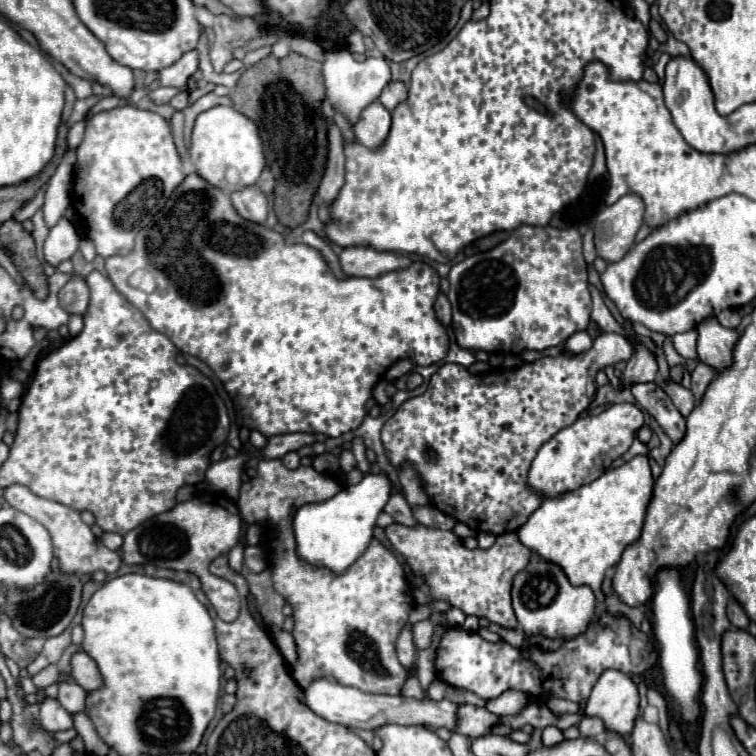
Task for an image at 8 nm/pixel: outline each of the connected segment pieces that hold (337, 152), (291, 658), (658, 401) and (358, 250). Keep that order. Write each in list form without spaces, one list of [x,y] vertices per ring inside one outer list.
[[[329,125],[329,159],[327,159],[327,169],[325,169],[325,175],[321,179],[321,185],[319,185],[319,191],[317,191],[317,197],[331,205],[341,187],[345,185],[345,155],[343,155],[343,139],[341,139],[341,133],[337,129],[337,125]]]
[[[275,631],[275,643],[277,643],[281,655],[285,657],[285,661],[289,665],[295,665],[297,663],[297,645],[295,645],[291,633],[287,633],[287,631]]]
[[[639,383],[631,387],[631,393],[635,401],[657,419],[665,435],[673,441],[679,443],[685,437],[685,419],[683,415],[675,409],[671,403],[669,395],[657,385],[657,383]]]
[[[345,247],[339,263],[347,277],[377,277],[407,267],[409,259],[399,253],[379,253],[371,247]]]

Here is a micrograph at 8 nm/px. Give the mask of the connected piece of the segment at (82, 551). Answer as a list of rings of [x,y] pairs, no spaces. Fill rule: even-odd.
[[[21,485],[7,487],[3,497],[11,507],[27,513],[29,517],[37,519],[41,525],[47,527],[47,531],[51,533],[51,539],[53,539],[53,553],[59,559],[59,567],[63,571],[77,571],[81,575],[87,575],[87,573],[95,573],[99,569],[105,573],[115,573],[121,567],[121,557],[115,551],[107,549],[93,535],[91,527],[87,523],[83,523],[81,515],[75,509],[55,503],[55,501],[49,501],[49,499],[41,499],[41,497],[33,495],[27,487],[21,487]]]

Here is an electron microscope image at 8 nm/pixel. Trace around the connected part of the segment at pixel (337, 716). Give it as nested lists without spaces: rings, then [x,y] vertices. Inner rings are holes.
[[[315,679],[307,689],[305,689],[305,701],[307,705],[321,715],[323,719],[339,725],[347,725],[351,729],[379,729],[383,725],[425,725],[431,729],[445,727],[449,731],[455,729],[457,725],[457,703],[449,699],[441,701],[431,701],[431,699],[413,699],[413,697],[403,697],[403,695],[373,695],[365,693],[355,687],[347,687],[337,683],[335,679]]]

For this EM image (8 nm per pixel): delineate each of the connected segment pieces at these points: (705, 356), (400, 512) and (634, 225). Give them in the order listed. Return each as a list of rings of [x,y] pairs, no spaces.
[[[715,317],[703,319],[697,325],[699,339],[697,339],[697,357],[701,363],[721,373],[733,363],[733,347],[741,333],[737,329],[721,327]]]
[[[393,493],[393,495],[389,497],[385,511],[387,511],[397,523],[401,523],[401,525],[407,525],[407,527],[415,527],[415,525],[417,525],[415,517],[413,517],[413,511],[411,511],[411,507],[407,505],[407,501],[405,501],[405,497],[403,497],[401,493]]]
[[[625,195],[617,203],[599,211],[593,233],[595,251],[607,263],[619,261],[631,247],[641,223],[645,205],[637,195]]]

